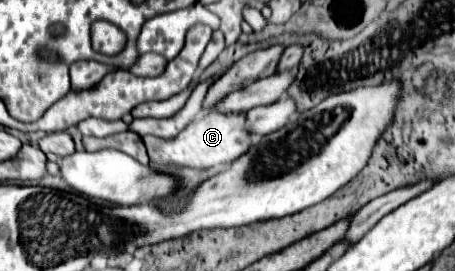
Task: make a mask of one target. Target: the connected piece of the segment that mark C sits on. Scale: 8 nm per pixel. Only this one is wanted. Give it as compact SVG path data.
M211 110L207 114L201 114L197 120L189 122L185 130L181 130L171 140L163 140L157 136L143 136L143 142L147 144L149 158L155 166L181 164L193 168L221 168L225 164L231 164L235 158L243 156L247 148L251 148L251 134L245 124L245 112L225 114Z

